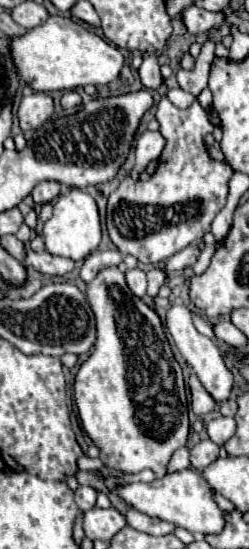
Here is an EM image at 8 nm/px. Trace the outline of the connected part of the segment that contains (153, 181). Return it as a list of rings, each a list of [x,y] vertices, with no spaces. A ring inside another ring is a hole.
[[[165,95],[161,97],[157,121],[167,145],[159,157],[157,171],[139,183],[127,177],[109,195],[107,229],[121,253],[133,255],[141,263],[157,265],[183,247],[197,243],[211,229],[211,221],[225,205],[227,181],[233,173],[225,161],[211,159],[203,145],[203,137],[215,129],[213,117],[213,105],[203,107],[195,101],[189,109],[177,109]]]

